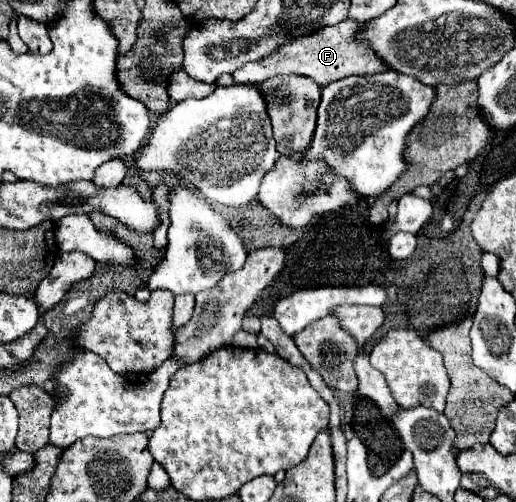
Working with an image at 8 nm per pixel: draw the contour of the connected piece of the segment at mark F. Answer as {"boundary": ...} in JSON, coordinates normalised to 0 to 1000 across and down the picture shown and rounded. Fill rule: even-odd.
{"boundary":[[[671,36],[647,52],[628,52],[601,72],[589,72],[589,76],[578,76],[570,84],[543,92],[535,108],[504,120],[504,124],[469,131],[465,139],[453,143],[453,163],[457,167],[496,167],[496,163],[512,163],[539,147],[578,147],[578,151],[597,151],[597,155],[612,159],[620,171],[632,171],[647,159],[659,159],[667,151],[682,151],[682,147],[744,143],[748,131],[736,120],[729,120],[729,112],[721,112],[721,104],[713,104],[709,92],[682,84],[686,68],[698,56],[702,56],[702,48],[690,40],[678,40],[678,36]]]}

